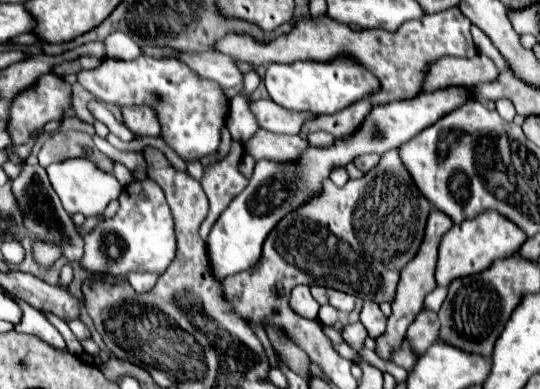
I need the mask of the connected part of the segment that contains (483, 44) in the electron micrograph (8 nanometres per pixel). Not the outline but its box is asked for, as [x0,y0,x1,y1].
[471,28,507,72]

